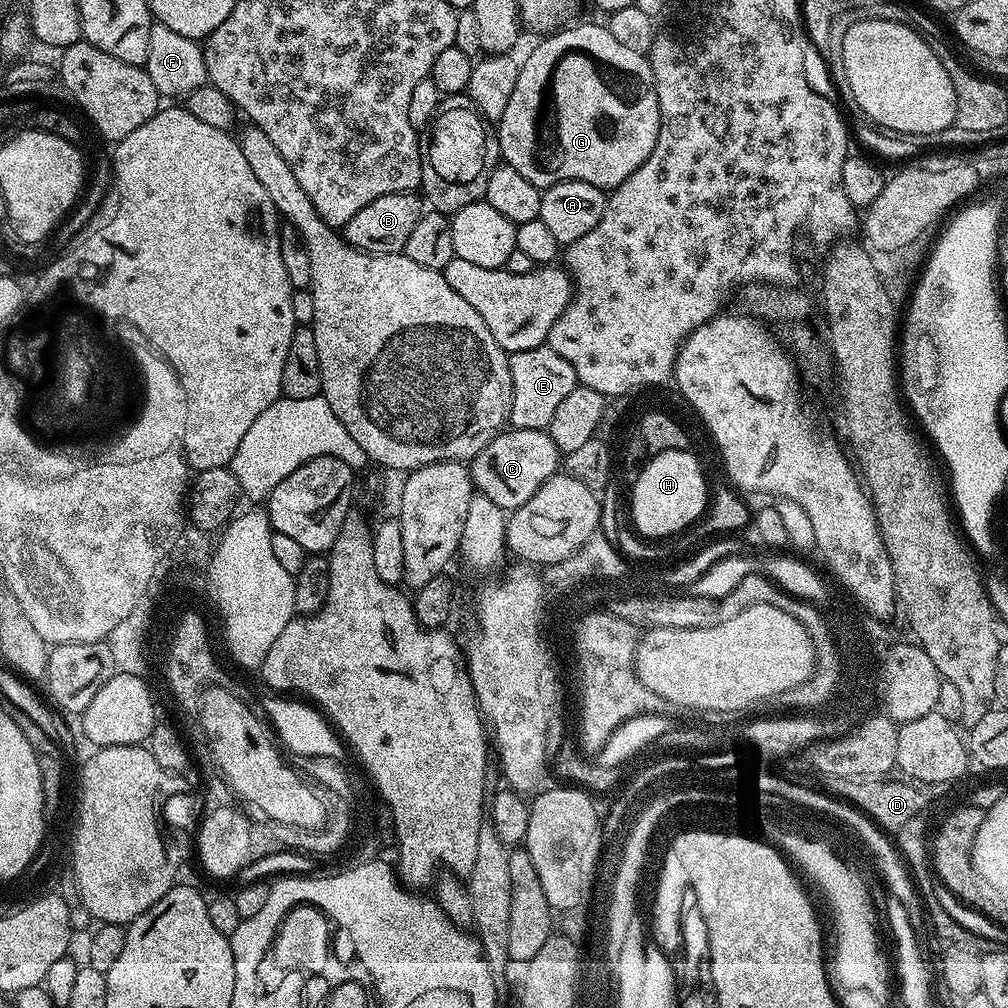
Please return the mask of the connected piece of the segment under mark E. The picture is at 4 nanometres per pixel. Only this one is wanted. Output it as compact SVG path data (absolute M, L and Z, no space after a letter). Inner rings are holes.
M547 346L513 352L508 357L508 365L512 383L508 424L522 430L547 429L550 418L554 418L554 413L566 398L566 394L578 387L574 366L570 366L570 362L562 358L562 354L554 354L554 350Z

